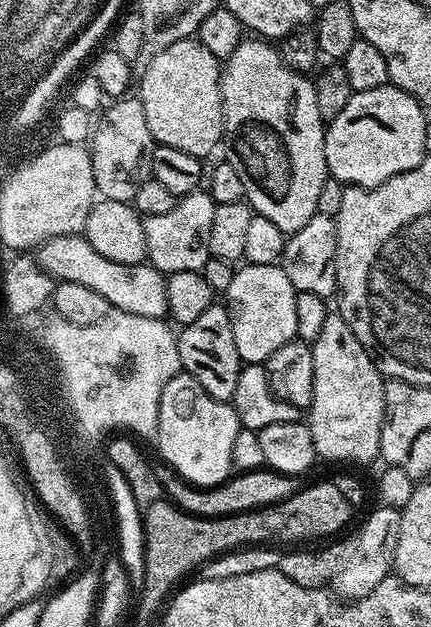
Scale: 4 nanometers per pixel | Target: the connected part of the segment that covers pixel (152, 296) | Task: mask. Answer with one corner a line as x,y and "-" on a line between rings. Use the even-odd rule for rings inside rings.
62,235
50,239
35,250
34,257
56,281
83,283
97,295
102,295
102,299
106,299
108,306
113,309
121,309
130,315
142,315
146,319
168,317
166,277
152,265
114,263
114,259
98,255
98,251
94,251
94,247
90,247
90,243
82,235

